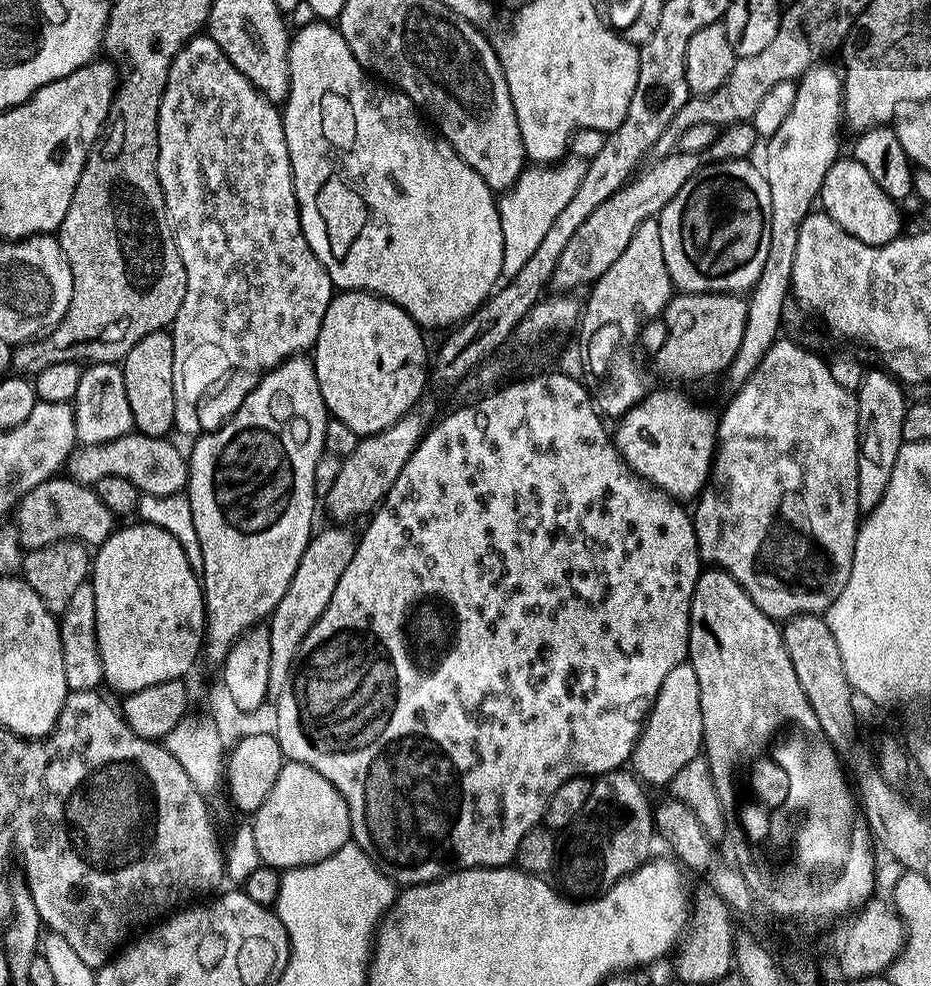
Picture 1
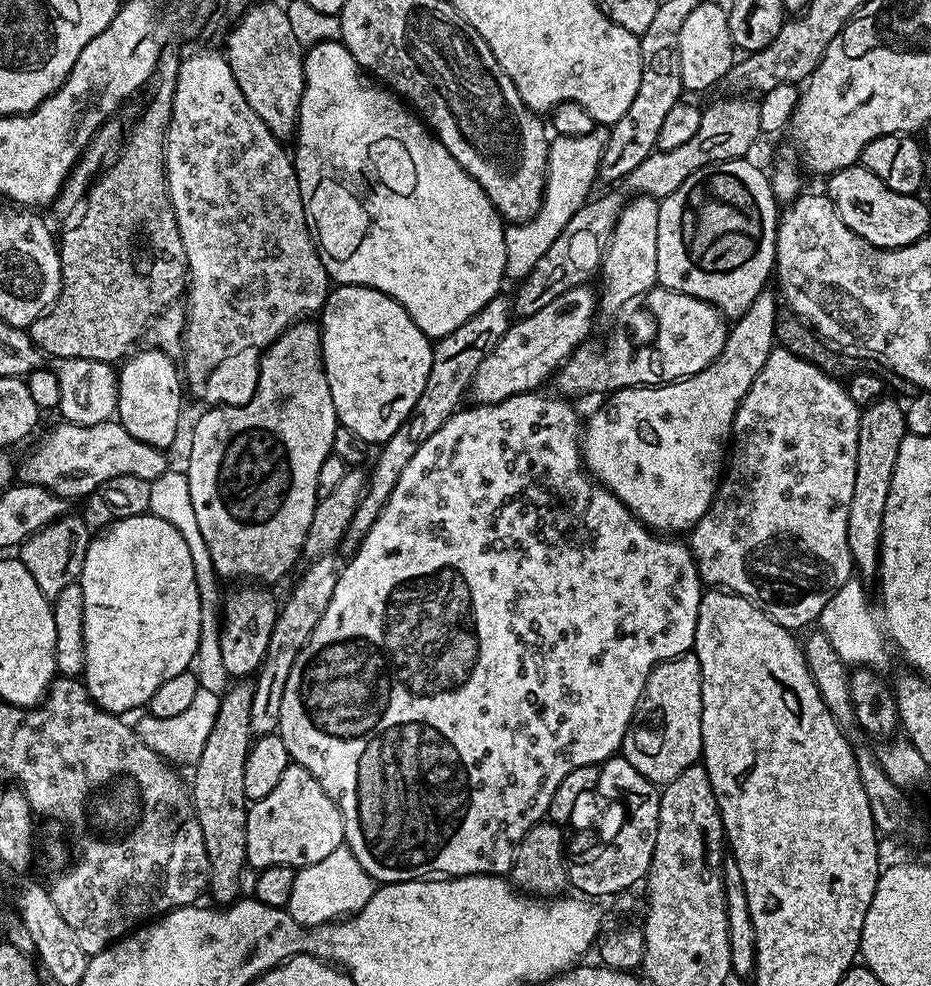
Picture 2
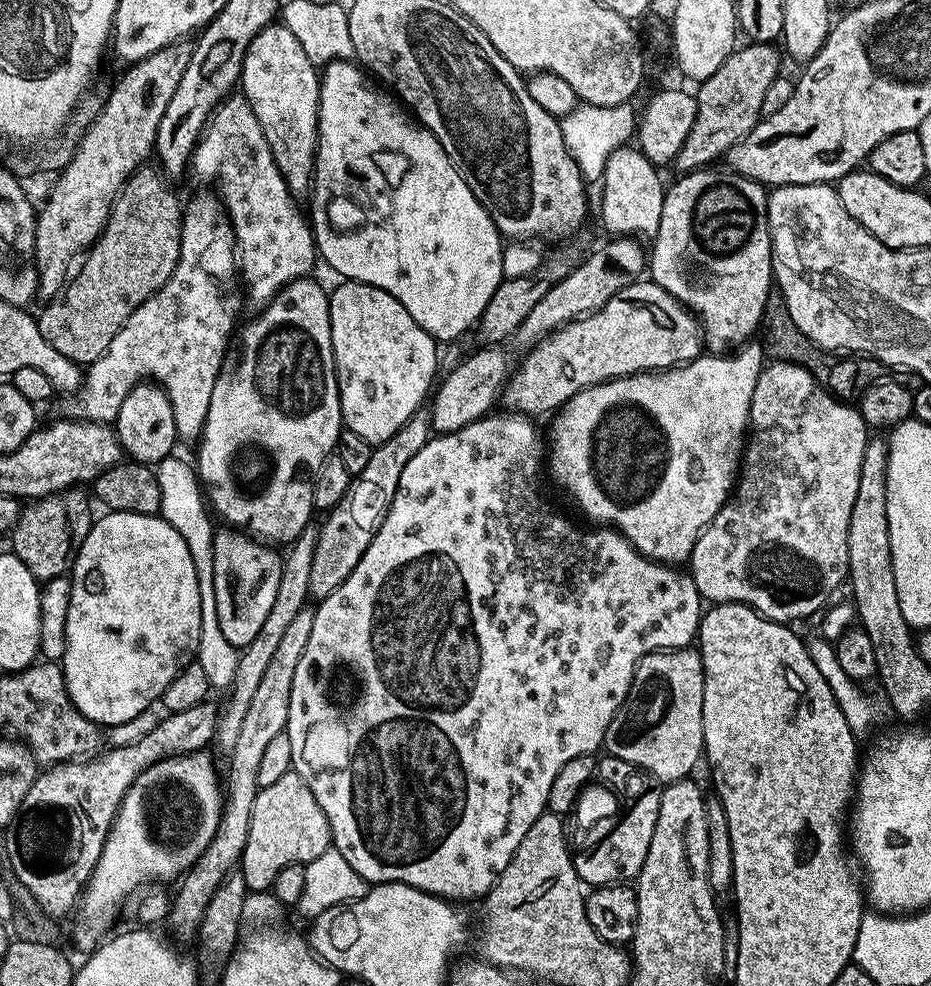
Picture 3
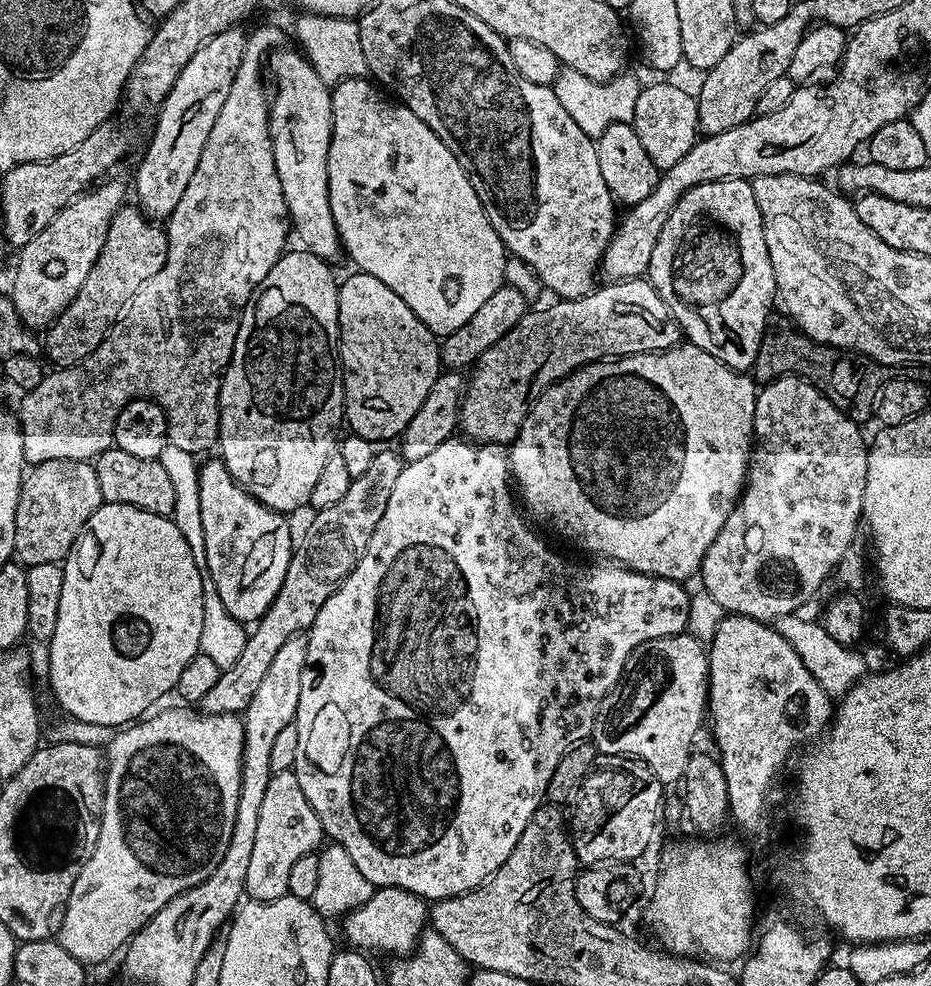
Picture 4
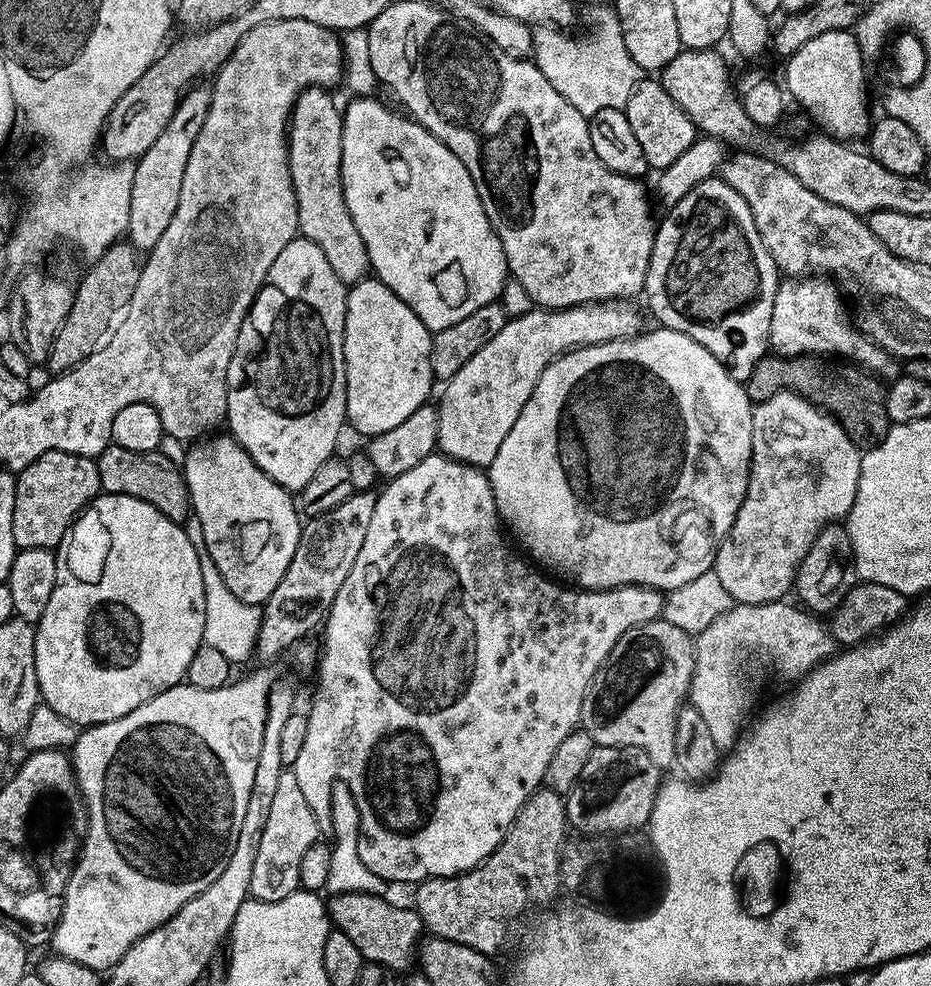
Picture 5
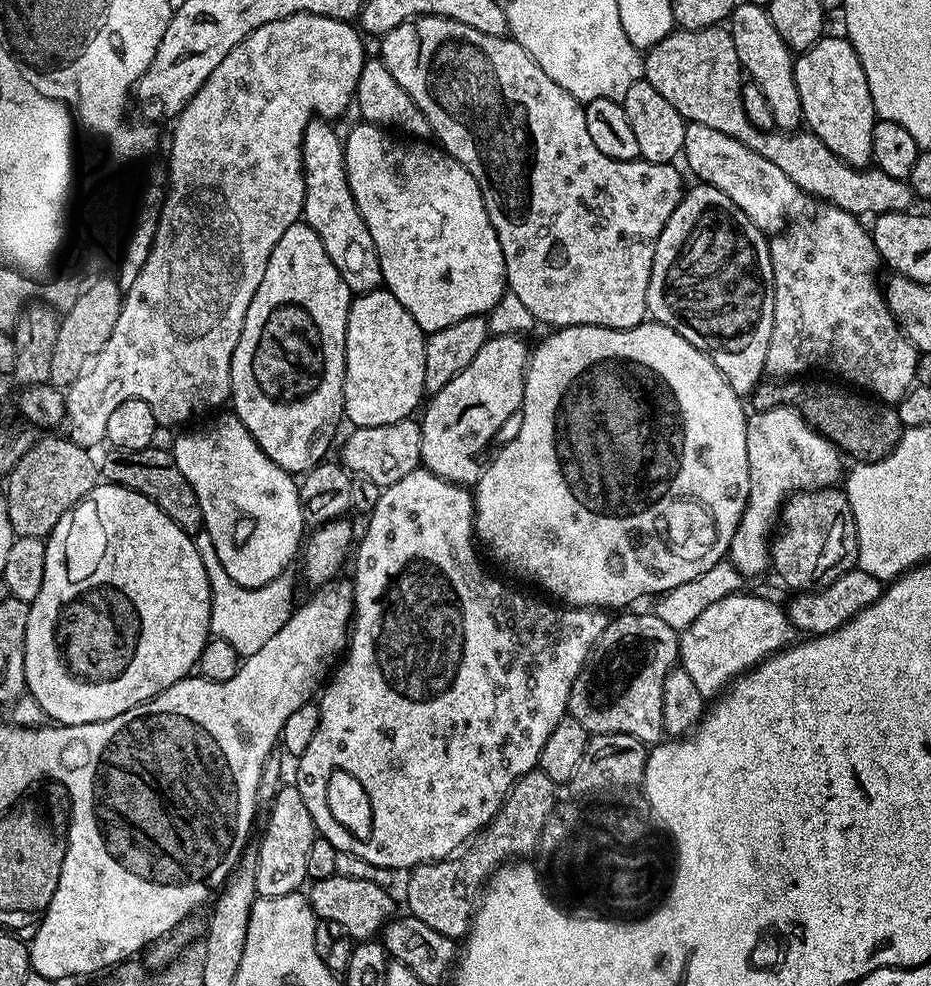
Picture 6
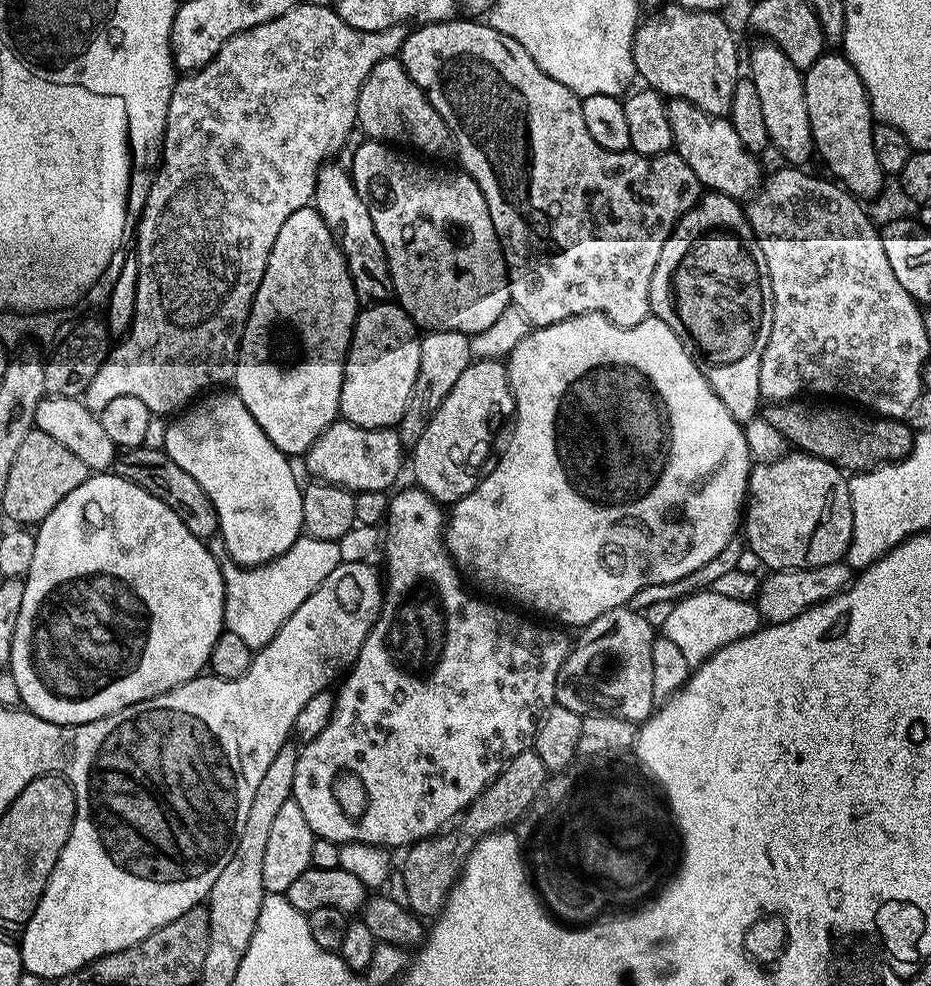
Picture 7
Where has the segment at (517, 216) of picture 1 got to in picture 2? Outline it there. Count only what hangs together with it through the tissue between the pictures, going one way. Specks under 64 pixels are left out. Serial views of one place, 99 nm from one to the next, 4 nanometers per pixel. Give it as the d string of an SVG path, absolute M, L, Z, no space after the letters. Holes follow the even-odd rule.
M595 130L581 136L557 135L548 145L548 183L544 194L544 202L540 212L533 220L512 222L504 229L506 242L505 277L509 281L519 282L524 280L534 266L538 266L538 258L550 250L550 245L566 226L569 216L574 209L587 204L593 195L592 187L598 184L600 163L604 153L605 133ZM601 132L601 133L600 133ZM592 192L592 193L591 193ZM572 199L572 205L567 200Z

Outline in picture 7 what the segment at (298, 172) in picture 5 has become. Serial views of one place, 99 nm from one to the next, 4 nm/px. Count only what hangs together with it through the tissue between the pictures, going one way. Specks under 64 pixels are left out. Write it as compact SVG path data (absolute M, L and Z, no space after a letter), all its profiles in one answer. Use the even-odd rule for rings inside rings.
M328 162L320 168L316 179L314 207L329 226L340 224L338 243L344 251L357 301L365 305L391 301L394 293L386 250L382 246L382 238L378 238L378 230L374 230L374 222L370 218L370 210L366 210L366 202L358 198L358 190L354 186L349 169L342 167L338 162Z

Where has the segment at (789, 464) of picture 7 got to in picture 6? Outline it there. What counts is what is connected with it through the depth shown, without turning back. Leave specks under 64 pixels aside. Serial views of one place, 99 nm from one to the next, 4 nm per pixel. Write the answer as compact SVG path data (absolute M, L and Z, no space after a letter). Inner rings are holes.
M839 487L816 488L812 492L793 492L780 510L778 531L770 541L770 564L796 592L815 592L818 588L830 586L842 574L857 567L858 538L854 514L850 510L847 491Z

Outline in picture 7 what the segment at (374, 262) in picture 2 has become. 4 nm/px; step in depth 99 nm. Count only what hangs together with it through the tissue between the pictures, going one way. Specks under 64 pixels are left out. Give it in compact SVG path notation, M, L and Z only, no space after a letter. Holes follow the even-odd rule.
M367 139L355 154L353 166L350 169L352 181L358 190L358 198L362 198L362 202L366 202L366 210L370 210L374 230L378 230L378 238L382 238L382 246L386 250L386 258L390 266L390 278L395 299L400 307L406 310L406 314L416 324L417 329L428 332L454 330L469 334L486 330L486 326L498 322L498 314L502 314L502 310L509 308L512 295L508 289L508 267L504 261L504 251L498 242L494 222L490 222L490 210L486 210L486 198L482 198L482 190L478 190L478 182L474 182L474 178L463 170L451 172L448 168L431 168L430 165L419 164L418 161L411 160L408 156L399 156L395 151L399 152L387 143Z

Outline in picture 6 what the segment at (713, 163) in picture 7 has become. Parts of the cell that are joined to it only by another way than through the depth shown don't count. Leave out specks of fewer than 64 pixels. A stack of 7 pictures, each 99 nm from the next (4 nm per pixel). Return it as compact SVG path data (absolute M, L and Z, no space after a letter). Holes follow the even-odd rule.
M685 123L682 160L688 163L699 183L722 190L722 194L726 194L726 198L730 198L730 202L734 202L734 206L738 206L738 210L742 210L742 214L765 234L784 231L793 211L792 203L802 196L800 189L774 166L774 162L770 162L770 158L762 158L762 154L750 150L750 146L742 146L742 142L730 138L730 134L722 134L722 130L710 130L710 126Z

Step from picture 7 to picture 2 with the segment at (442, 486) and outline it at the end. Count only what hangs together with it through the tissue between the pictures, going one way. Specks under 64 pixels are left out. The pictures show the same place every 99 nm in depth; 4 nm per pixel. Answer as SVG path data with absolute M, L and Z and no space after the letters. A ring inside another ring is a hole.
M669 288L649 290L646 303L656 323L656 337L645 348L632 348L632 340L624 332L616 332L604 345L585 342L572 351L554 376L554 384L565 397L577 398L587 392L611 394L619 388L638 388L670 384L693 376L710 366L722 354L728 341L729 321L713 304L694 298L690 294Z

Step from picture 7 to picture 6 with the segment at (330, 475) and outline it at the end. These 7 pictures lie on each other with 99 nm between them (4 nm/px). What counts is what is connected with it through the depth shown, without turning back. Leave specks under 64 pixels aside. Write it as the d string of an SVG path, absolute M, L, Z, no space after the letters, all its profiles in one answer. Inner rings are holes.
M415 419L390 422L386 426L352 428L350 434L352 437L344 444L344 457L342 457L344 467L357 477L370 479L382 490L421 467L422 434Z

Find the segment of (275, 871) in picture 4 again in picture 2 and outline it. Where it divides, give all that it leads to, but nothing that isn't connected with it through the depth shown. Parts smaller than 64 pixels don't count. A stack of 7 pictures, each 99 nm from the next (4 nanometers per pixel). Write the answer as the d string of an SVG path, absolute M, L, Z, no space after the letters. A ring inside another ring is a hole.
M289 763L278 786L248 809L246 864L249 869L290 866L299 870L322 862L343 844L344 823L340 808L301 764Z

